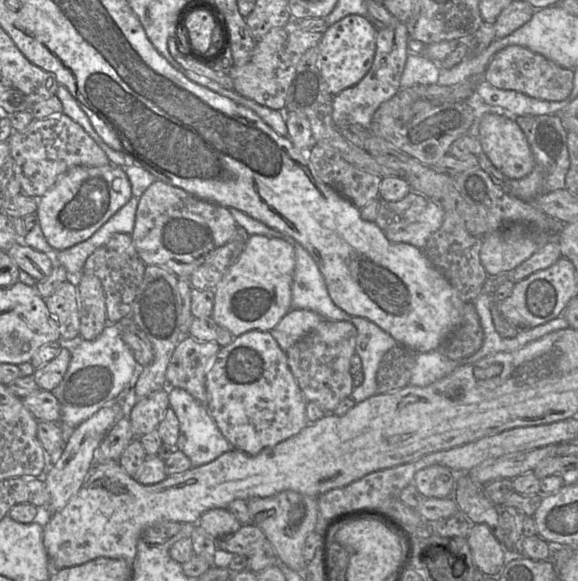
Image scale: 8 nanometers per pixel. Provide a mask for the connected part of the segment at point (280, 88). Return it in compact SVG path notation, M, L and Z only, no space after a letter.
M298 20L272 29L256 41L250 60L243 66L233 66L229 76L234 90L240 95L277 111L286 111L286 98L302 55L310 48L318 46L323 32L303 30Z

